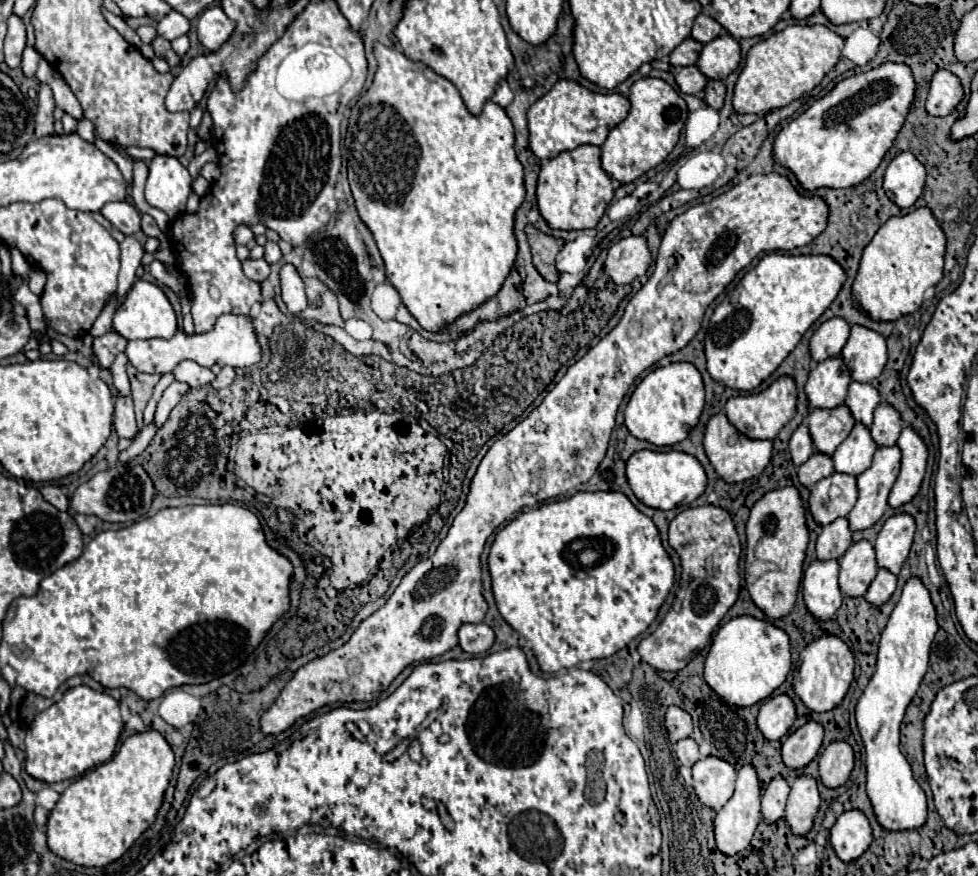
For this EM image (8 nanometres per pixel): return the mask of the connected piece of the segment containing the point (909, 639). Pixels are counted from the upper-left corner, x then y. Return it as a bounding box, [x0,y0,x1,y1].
[855,577,937,831]

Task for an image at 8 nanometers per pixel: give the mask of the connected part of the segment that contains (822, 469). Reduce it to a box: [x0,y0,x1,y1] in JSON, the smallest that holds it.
[797,453,833,487]

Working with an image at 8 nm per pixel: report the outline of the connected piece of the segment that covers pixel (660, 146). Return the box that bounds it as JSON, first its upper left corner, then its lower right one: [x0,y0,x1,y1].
[601,77,689,185]

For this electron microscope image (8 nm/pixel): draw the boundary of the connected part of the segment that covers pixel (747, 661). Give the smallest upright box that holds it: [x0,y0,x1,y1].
[703,615,791,707]

